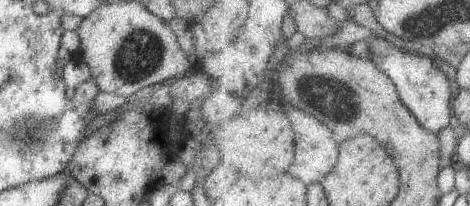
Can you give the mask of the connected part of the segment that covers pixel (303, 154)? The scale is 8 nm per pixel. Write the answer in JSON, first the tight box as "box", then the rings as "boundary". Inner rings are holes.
{"box":[289,106,342,184],"boundary":[[[295,106],[293,109],[289,109],[289,117],[297,131],[296,160],[290,167],[289,173],[307,181],[308,184],[322,182],[337,167],[342,145],[339,145],[335,133],[327,127],[327,124],[308,111],[303,111],[300,107]]]}

